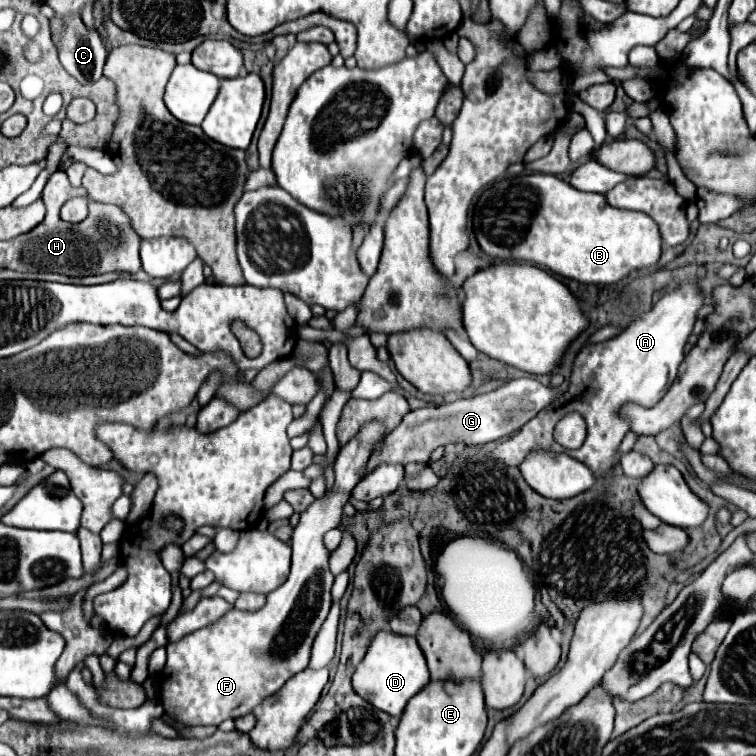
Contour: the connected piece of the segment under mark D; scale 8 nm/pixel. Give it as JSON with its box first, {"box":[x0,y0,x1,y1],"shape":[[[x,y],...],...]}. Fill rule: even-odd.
{"box":[352,632,430,718],"shape":[[[378,632],[374,636],[364,660],[358,664],[352,676],[354,690],[372,706],[394,718],[402,716],[408,700],[414,694],[418,694],[424,686],[428,686],[428,682],[430,682],[428,666],[416,638],[400,636],[394,632]]]}

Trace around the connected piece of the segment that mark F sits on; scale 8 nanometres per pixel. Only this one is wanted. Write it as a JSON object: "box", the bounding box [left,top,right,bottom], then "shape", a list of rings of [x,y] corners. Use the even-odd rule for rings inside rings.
{"box":[160,422,382,726],"shape":[[[376,422],[366,424],[354,440],[350,440],[346,446],[340,448],[340,454],[334,462],[336,480],[334,480],[332,490],[326,492],[322,498],[316,498],[310,504],[310,508],[300,514],[300,522],[294,528],[292,542],[290,542],[290,546],[292,546],[290,576],[280,588],[276,588],[268,594],[268,600],[260,610],[256,610],[256,612],[232,610],[218,622],[214,622],[206,628],[200,628],[188,636],[184,636],[182,640],[168,642],[168,646],[166,646],[168,662],[166,662],[164,670],[160,672],[160,702],[172,718],[182,722],[184,726],[220,726],[228,718],[232,718],[232,720],[242,718],[246,714],[252,714],[252,710],[256,706],[260,706],[264,702],[264,698],[276,694],[286,684],[288,678],[292,678],[294,674],[302,672],[308,666],[316,632],[324,624],[324,620],[330,612],[330,602],[332,602],[330,588],[332,588],[334,576],[328,568],[330,552],[324,546],[324,534],[340,524],[342,512],[344,512],[344,506],[348,504],[352,488],[366,474],[366,464],[368,464],[368,456],[372,452],[372,442],[380,434],[382,434],[382,424],[376,424]]]}

